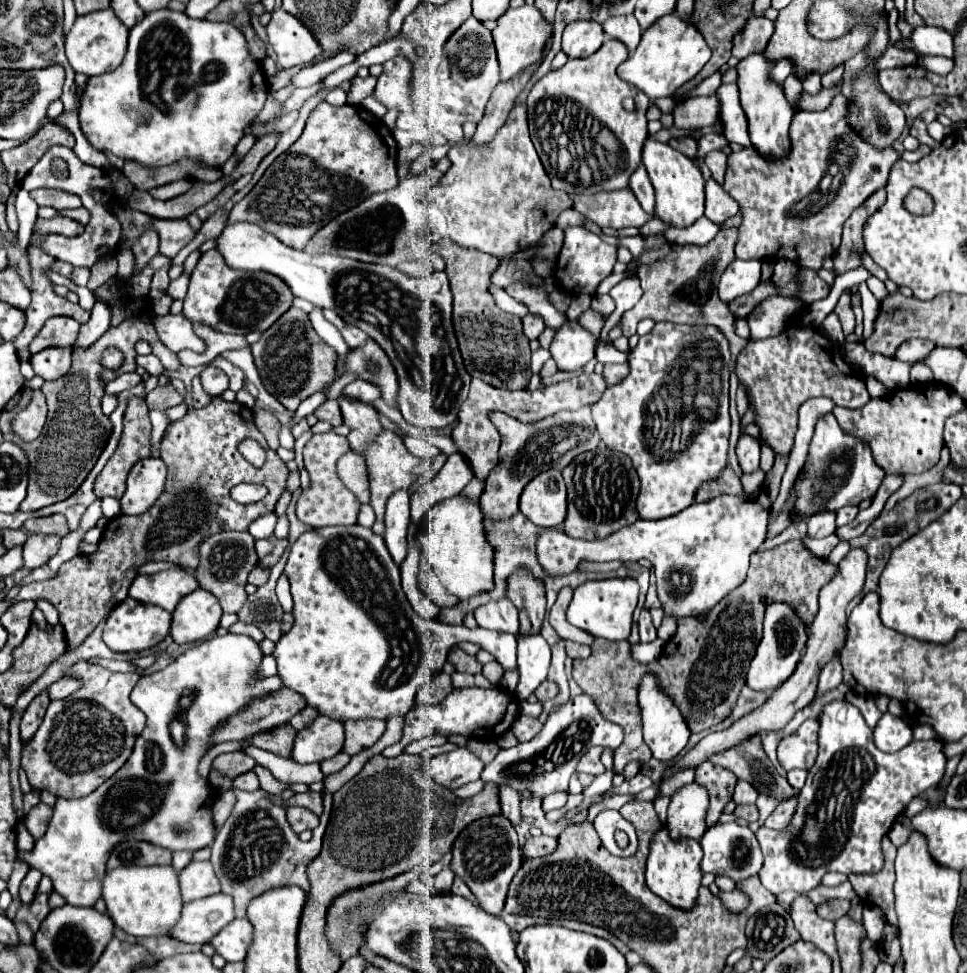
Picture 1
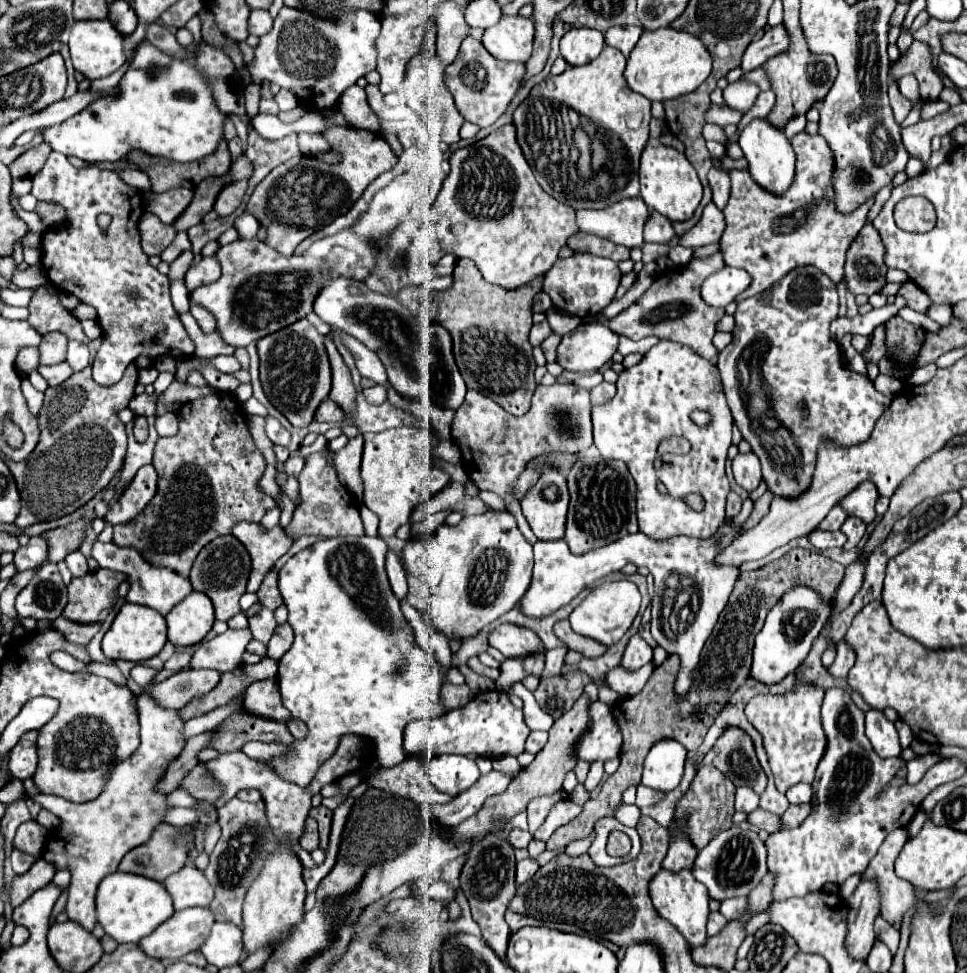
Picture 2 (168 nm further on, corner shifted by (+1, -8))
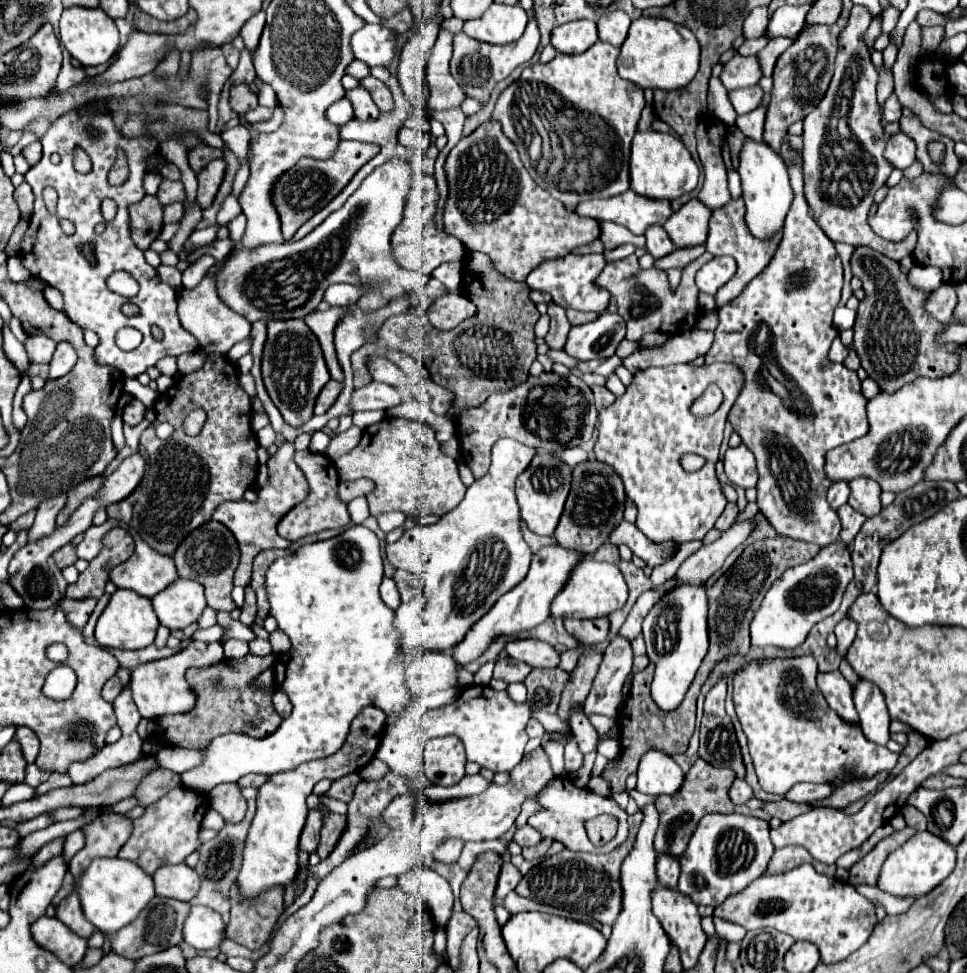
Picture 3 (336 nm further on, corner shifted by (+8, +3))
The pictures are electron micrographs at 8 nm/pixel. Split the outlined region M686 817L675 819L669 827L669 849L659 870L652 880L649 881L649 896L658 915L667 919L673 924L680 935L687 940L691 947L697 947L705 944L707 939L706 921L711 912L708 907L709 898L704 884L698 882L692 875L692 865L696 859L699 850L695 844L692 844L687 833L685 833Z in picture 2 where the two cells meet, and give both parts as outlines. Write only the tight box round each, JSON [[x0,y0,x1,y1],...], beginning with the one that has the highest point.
[[661,817,699,872],[648,868,711,947]]

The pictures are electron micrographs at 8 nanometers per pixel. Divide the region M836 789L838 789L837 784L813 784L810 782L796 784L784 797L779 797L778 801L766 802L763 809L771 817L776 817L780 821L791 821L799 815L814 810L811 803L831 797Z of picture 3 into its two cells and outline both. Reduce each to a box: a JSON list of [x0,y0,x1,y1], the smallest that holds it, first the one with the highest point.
[[783,782,838,804],[763,797,814,822]]

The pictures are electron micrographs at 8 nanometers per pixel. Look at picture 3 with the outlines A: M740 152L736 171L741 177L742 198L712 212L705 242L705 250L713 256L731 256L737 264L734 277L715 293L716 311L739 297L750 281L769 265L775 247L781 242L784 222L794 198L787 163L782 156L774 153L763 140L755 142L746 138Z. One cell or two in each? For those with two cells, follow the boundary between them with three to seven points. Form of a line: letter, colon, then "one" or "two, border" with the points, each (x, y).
A: two, border (742, 198), (745, 207), (745, 226), (752, 236), (766, 241), (780, 235)

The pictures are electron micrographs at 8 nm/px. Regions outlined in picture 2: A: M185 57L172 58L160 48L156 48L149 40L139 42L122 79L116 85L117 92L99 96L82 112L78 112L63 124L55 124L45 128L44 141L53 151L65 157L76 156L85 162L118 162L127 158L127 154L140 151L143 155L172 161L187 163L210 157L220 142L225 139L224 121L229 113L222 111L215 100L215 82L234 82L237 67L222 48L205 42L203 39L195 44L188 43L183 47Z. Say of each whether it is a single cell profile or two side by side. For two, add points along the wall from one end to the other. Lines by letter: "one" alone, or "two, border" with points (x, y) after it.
A: one

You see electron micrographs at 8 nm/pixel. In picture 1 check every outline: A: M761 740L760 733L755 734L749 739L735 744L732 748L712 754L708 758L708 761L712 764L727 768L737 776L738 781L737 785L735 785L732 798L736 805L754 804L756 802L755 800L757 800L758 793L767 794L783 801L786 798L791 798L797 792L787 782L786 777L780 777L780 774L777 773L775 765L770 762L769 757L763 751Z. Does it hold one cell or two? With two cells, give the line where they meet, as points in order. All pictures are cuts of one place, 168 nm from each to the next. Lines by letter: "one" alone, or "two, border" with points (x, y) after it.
A: two, border (738, 780), (744, 779), (748, 781), (758, 792)

